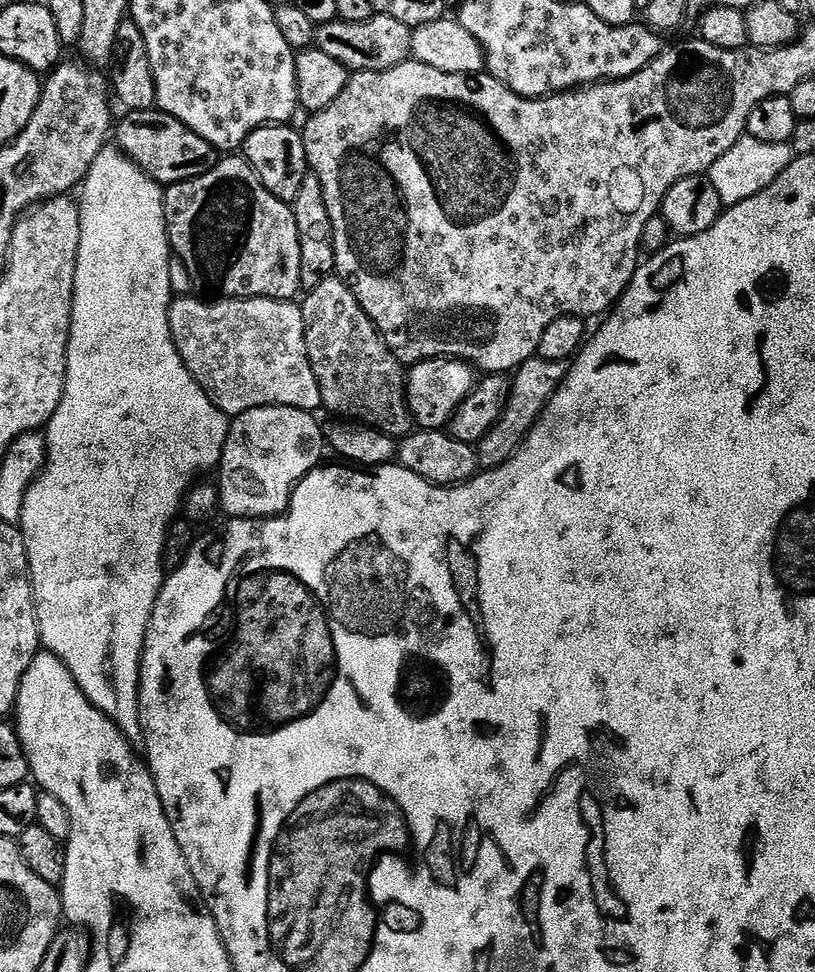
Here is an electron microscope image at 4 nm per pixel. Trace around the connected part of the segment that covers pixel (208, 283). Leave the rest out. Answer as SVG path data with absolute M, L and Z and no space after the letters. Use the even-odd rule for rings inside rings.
M228 154L217 159L215 166L198 178L190 178L186 182L167 185L164 188L164 213L166 214L166 226L168 227L168 242L175 259L184 263L184 268L188 271L188 276L194 283L201 284L202 287L216 292L212 294L219 294L221 297L237 300L246 300L249 296L257 296L267 300L291 301L295 297L292 295L301 291L302 242L298 242L298 222L294 222L292 205L289 201L274 198L274 194L270 194L270 190L266 190L266 186L262 186L258 174L248 165L247 160L239 155Z

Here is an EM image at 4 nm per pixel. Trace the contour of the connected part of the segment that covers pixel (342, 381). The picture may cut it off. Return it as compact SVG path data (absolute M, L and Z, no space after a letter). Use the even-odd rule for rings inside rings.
M339 278L322 281L322 288L314 296L305 295L302 300L304 310L304 337L310 344L308 357L314 370L314 378L320 387L322 405L340 418L368 424L379 432L393 438L403 438L413 431L414 421L408 411L408 390L406 387L406 368L397 360L396 353L388 349L380 331L372 325L372 320L362 310L358 298Z

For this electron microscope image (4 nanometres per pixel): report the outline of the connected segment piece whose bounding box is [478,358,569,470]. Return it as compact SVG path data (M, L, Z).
M533 358L524 361L515 369L510 383L512 389L504 407L504 413L496 425L485 434L478 445L478 464L481 469L497 468L507 462L520 448L520 443L528 437L528 432L544 412L544 407L558 390L558 386L568 373L569 365L562 360L542 360Z

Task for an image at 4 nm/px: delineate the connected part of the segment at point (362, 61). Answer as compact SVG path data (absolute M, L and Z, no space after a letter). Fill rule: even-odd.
M374 14L366 22L346 22L334 19L329 24L321 24L315 29L315 47L322 54L330 54L334 62L338 62L349 73L381 72L403 64L412 54L413 29L407 24L398 22L398 18L390 18Z

